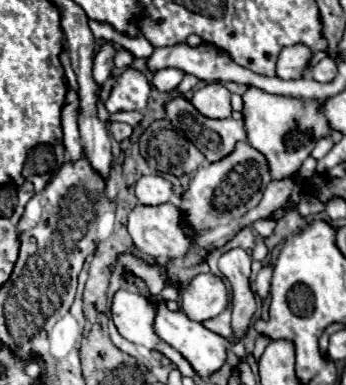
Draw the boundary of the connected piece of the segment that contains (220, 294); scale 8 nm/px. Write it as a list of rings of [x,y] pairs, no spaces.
[[[213,273],[195,275],[181,291],[181,311],[193,321],[207,321],[227,307],[225,283]]]

